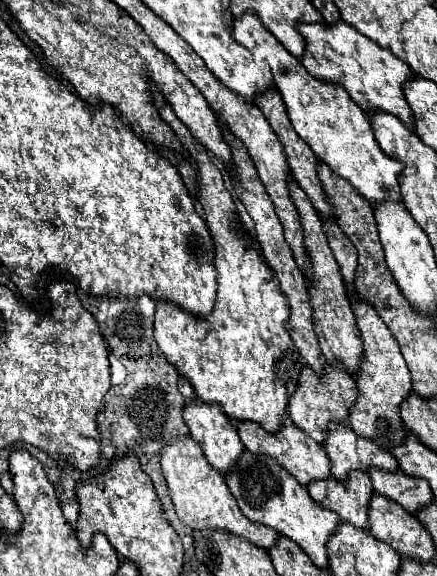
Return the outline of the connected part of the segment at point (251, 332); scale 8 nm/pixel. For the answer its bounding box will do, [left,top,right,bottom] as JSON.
[154,94,302,432]

